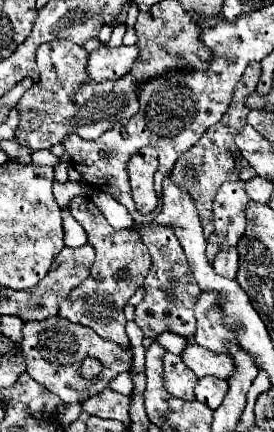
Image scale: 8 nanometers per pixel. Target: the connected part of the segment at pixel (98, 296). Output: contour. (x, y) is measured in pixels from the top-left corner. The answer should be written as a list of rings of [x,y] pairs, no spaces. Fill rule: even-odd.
[[[76,197],[70,201],[70,213],[74,219],[84,227],[88,241],[96,249],[96,261],[90,267],[90,275],[84,283],[72,289],[72,293],[60,303],[60,317],[86,325],[92,331],[96,331],[100,337],[120,345],[128,347],[128,335],[124,331],[126,317],[124,317],[124,305],[134,295],[138,287],[142,287],[142,281],[146,277],[146,271],[150,267],[150,255],[144,243],[140,243],[134,229],[112,229],[100,209],[88,199],[88,197]]]

